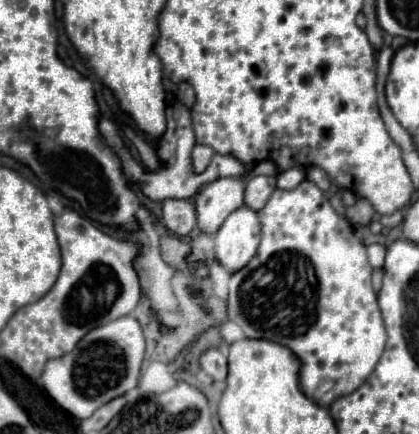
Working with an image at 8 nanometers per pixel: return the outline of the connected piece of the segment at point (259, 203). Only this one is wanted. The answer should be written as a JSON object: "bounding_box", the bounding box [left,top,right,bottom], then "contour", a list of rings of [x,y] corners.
{"bounding_box":[245,175,277,211],"contour":[[[265,175],[251,177],[245,185],[245,205],[253,211],[263,209],[271,193],[275,191],[275,183],[277,183],[275,177],[265,177]]]}

